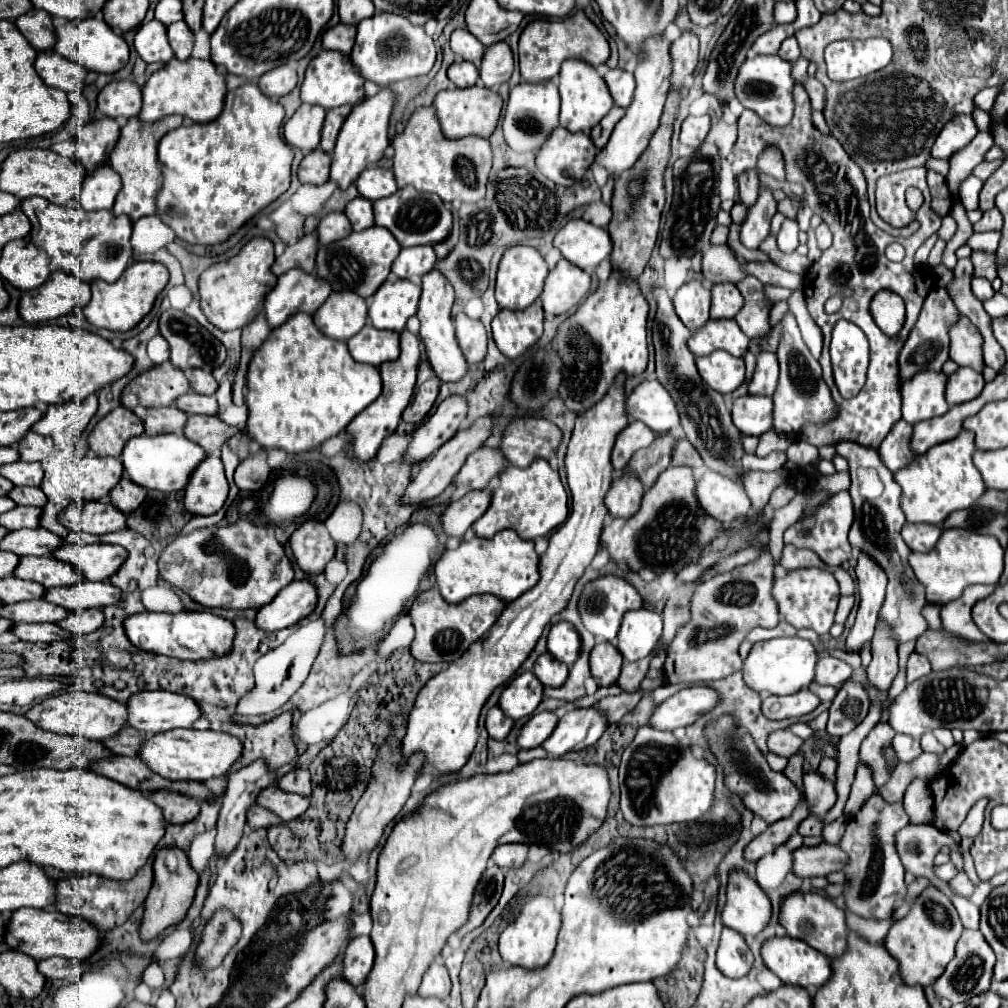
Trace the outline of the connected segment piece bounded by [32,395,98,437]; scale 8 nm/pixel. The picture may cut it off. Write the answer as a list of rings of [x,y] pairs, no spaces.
[[[90,395],[86,401],[66,401],[62,405],[50,405],[42,415],[42,421],[34,425],[34,433],[50,435],[52,431],[66,431],[72,437],[82,433],[98,409],[98,397]]]

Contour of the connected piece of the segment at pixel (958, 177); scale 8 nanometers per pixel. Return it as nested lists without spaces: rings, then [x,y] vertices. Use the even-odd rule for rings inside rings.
[[[978,133],[968,147],[964,147],[962,151],[958,151],[958,153],[952,155],[952,159],[948,161],[948,163],[950,163],[950,171],[948,171],[948,177],[946,177],[952,195],[958,193],[960,181],[966,179],[966,177],[970,175],[970,171],[972,171],[980,161],[984,161],[984,155],[986,155],[986,151],[988,151],[992,145],[994,145],[992,135],[988,135],[988,133]]]

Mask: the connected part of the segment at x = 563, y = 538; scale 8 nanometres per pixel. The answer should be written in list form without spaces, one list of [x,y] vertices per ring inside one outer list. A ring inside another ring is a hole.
[[[618,377],[618,381],[610,387],[610,393],[606,393],[606,397],[594,405],[594,409],[588,409],[576,417],[576,427],[572,431],[564,459],[568,487],[572,493],[572,511],[570,517],[550,537],[550,545],[540,557],[540,581],[530,591],[522,593],[518,599],[506,605],[500,619],[486,637],[476,641],[460,659],[450,663],[448,669],[434,675],[422,687],[408,715],[408,733],[402,741],[400,767],[404,767],[412,755],[420,753],[424,757],[420,775],[428,773],[438,779],[442,775],[460,771],[468,763],[476,747],[478,717],[486,699],[498,685],[506,683],[518,671],[550,619],[566,609],[576,581],[584,575],[584,569],[598,551],[602,523],[608,515],[604,497],[612,485],[610,453],[616,435],[626,425],[624,377]]]

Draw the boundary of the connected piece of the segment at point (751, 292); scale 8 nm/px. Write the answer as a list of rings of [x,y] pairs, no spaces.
[[[746,275],[740,283],[736,283],[740,293],[744,295],[744,307],[738,311],[734,317],[740,329],[752,339],[766,335],[770,325],[768,325],[768,311],[770,303],[762,293],[762,283],[754,275]]]

